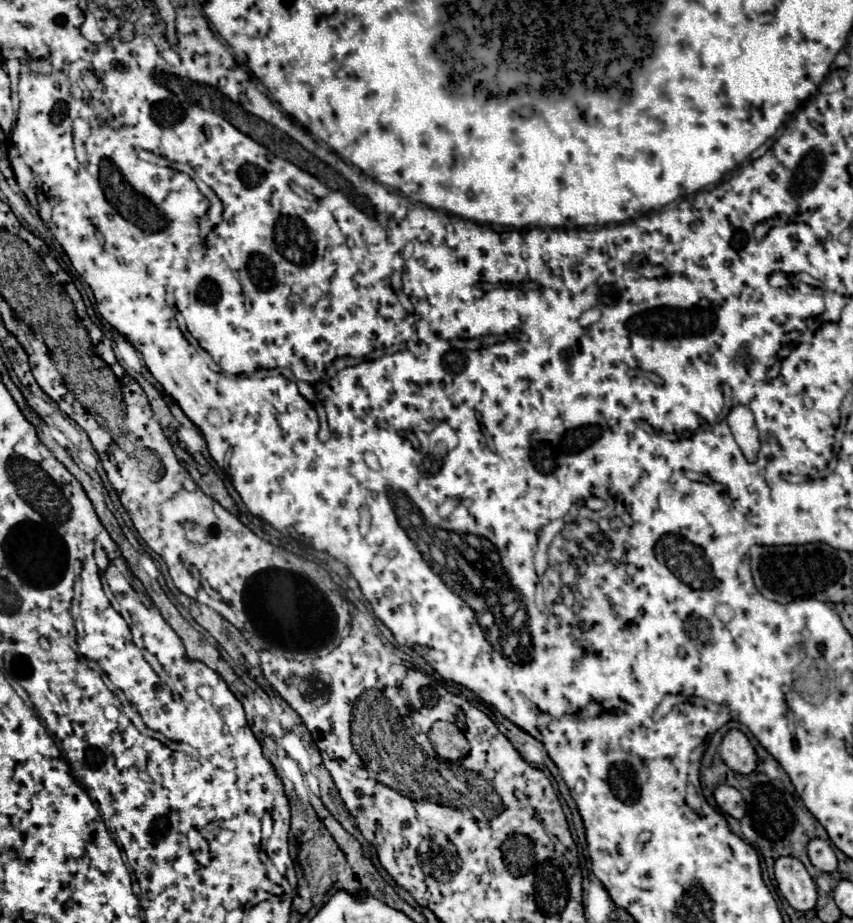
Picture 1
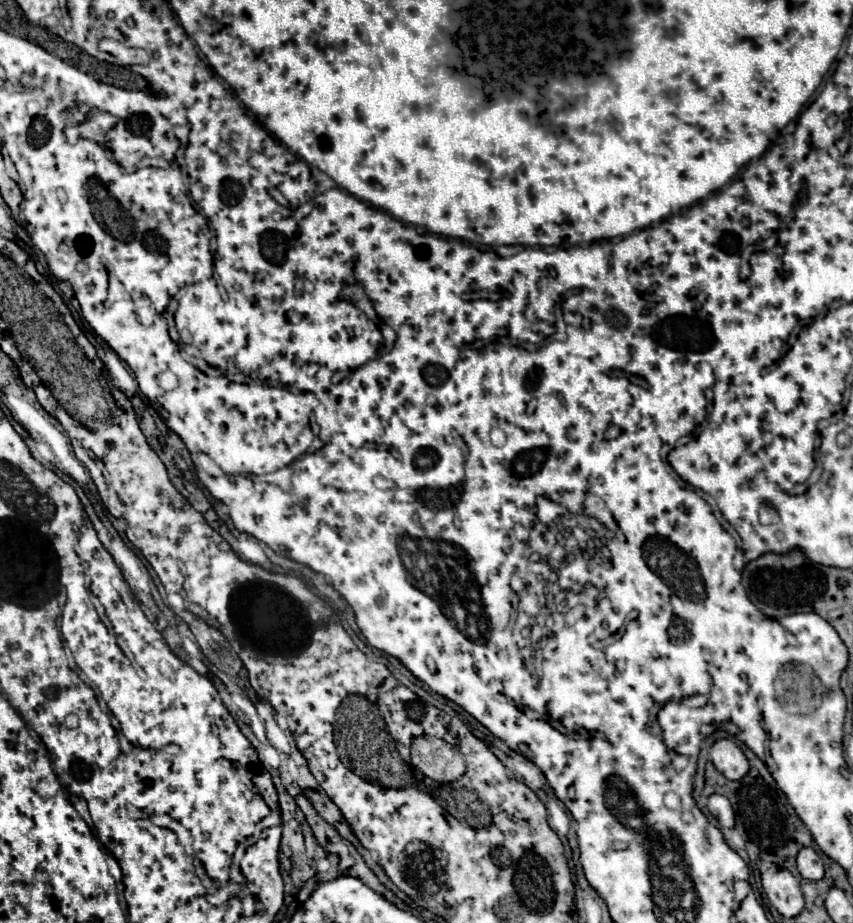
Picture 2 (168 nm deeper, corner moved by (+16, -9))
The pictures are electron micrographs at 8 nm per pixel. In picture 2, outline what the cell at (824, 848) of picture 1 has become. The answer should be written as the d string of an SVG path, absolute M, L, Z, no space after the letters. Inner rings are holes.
M802 848L798 852L798 872L806 880L820 880L824 876L822 858L816 854L814 848Z

